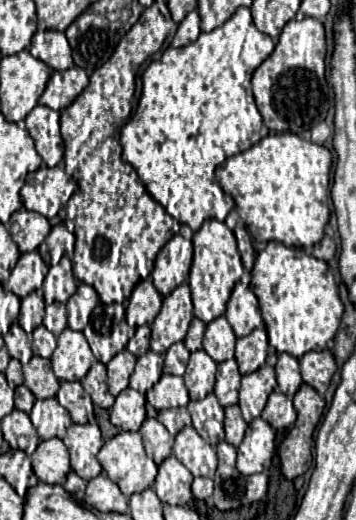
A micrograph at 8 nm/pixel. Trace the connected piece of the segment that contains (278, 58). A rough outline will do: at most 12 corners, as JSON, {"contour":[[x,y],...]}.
{"contour":[[290,20],[254,70],[264,124],[304,134],[324,122],[326,34]]}

